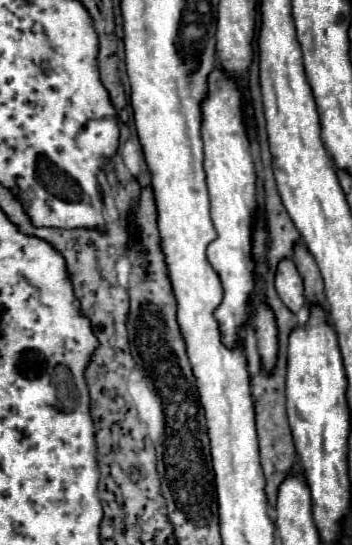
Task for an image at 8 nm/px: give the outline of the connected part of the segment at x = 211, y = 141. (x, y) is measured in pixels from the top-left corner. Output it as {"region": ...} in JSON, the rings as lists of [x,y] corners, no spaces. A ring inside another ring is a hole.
{"region":[[[215,69],[209,75],[209,95],[203,101],[203,143],[205,143],[205,173],[207,173],[207,185],[209,185],[209,195],[211,195],[211,219],[217,229],[217,239],[207,247],[207,257],[213,269],[219,273],[225,297],[219,309],[215,311],[215,317],[221,325],[223,333],[223,343],[227,347],[233,347],[237,341],[237,333],[243,323],[249,319],[249,295],[253,291],[253,259],[249,255],[251,249],[251,229],[253,229],[253,209],[257,207],[257,177],[255,177],[255,165],[251,157],[251,145],[247,141],[247,129],[245,129],[245,119],[243,119],[243,103],[241,103],[241,91],[239,87],[225,77],[219,69]]]}

